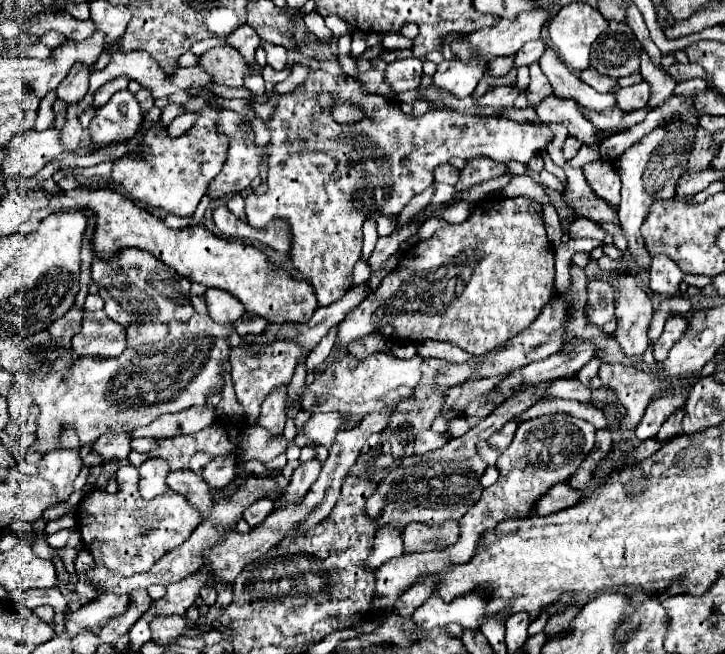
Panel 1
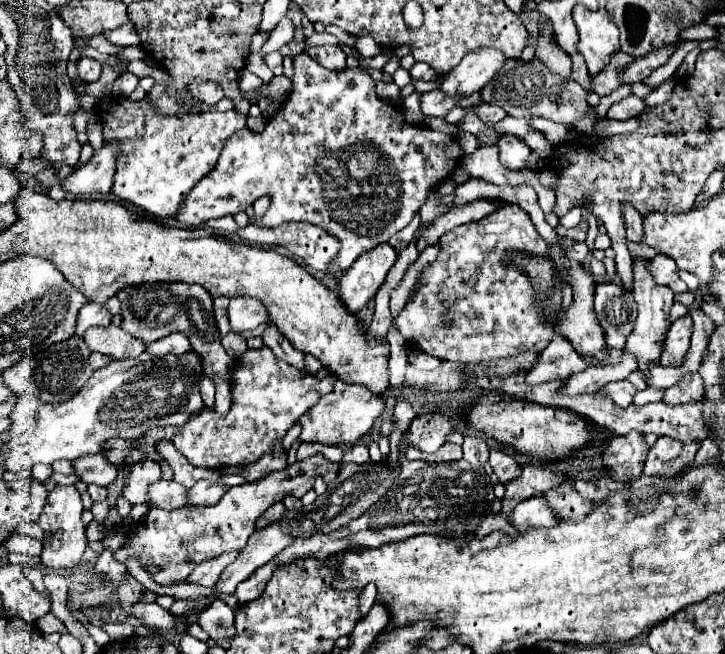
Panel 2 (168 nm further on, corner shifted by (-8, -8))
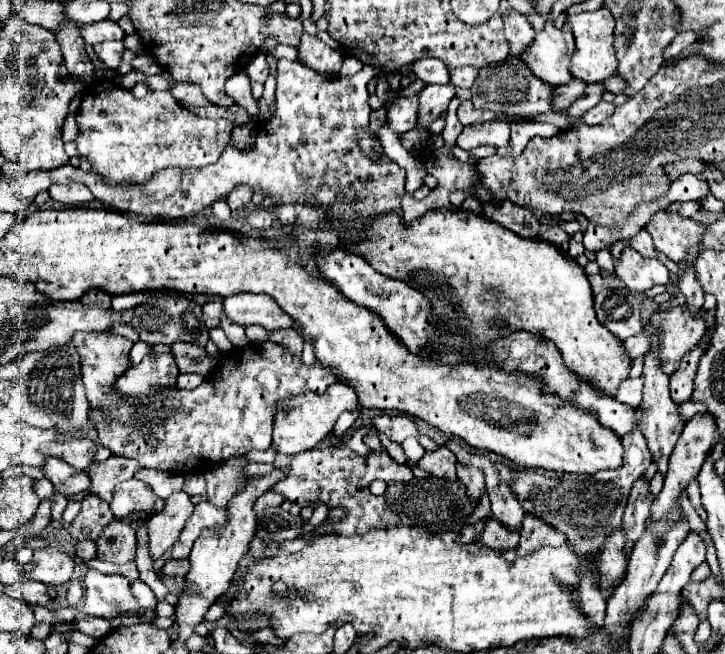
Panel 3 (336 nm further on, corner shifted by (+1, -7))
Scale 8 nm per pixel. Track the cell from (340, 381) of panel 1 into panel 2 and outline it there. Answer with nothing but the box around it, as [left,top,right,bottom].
[299,381,385,445]

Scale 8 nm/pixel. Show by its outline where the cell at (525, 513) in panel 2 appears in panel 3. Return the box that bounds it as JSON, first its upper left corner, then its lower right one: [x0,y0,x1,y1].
[476,518,520,550]

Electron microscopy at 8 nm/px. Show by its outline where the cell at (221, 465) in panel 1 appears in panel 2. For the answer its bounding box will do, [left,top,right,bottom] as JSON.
[185,481,227,509]

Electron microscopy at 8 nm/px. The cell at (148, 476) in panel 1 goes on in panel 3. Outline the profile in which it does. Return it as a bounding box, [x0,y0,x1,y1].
[86,456,142,502]

